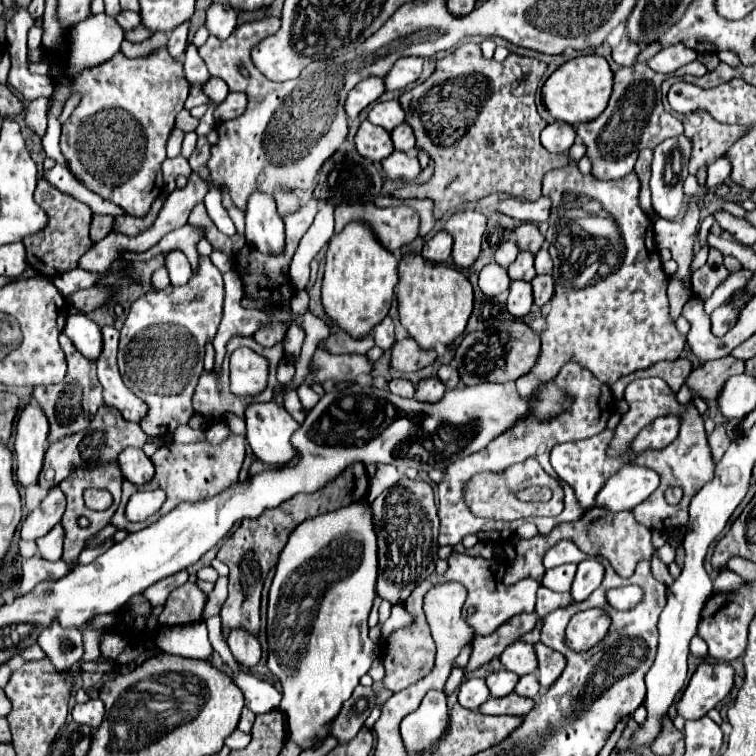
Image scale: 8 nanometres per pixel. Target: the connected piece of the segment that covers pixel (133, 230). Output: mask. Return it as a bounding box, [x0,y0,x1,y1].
[115,197,163,235]

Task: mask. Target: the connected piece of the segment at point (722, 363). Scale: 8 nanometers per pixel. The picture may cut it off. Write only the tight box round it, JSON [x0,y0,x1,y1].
[685,355,745,399]

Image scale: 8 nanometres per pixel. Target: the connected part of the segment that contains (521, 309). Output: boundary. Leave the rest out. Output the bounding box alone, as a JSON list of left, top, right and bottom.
[507,281,533,317]

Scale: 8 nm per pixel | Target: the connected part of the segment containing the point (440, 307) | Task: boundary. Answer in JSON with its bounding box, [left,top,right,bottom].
[399,255,473,349]

